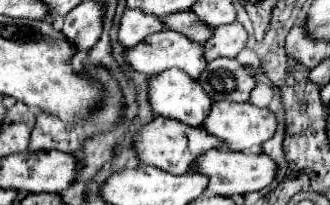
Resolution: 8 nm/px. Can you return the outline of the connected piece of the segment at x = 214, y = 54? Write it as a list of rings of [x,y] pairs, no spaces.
[[[239,22],[219,26],[213,30],[213,36],[205,42],[203,58],[205,62],[211,62],[221,56],[235,58],[245,48],[245,44],[247,44],[247,32]]]

